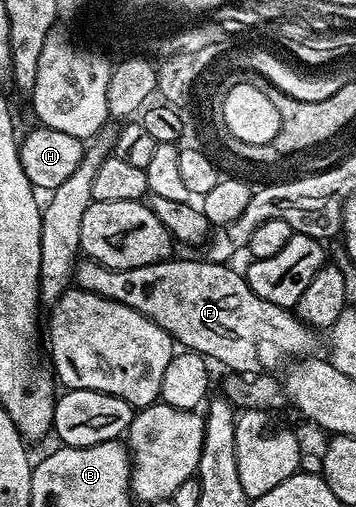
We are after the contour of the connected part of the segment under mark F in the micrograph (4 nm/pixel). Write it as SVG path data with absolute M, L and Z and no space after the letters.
M84 257L76 264L74 283L81 291L98 293L110 301L130 305L142 317L154 321L181 348L197 351L213 364L221 363L229 372L243 373L251 377L275 372L279 363L299 361L311 356L316 347L317 332L307 327L289 308L274 305L274 301L262 301L254 289L250 289L247 278L228 267L227 263L212 263L205 257L199 259L165 259L154 265L138 265L138 269L110 269Z

